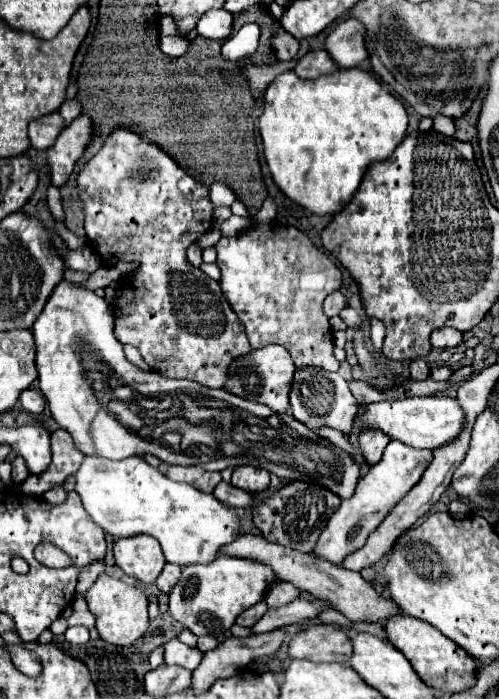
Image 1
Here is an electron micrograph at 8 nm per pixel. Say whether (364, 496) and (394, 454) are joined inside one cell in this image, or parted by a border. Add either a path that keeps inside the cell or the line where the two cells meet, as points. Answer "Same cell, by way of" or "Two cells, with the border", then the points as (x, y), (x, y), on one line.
Same cell, by way of (384, 475)

